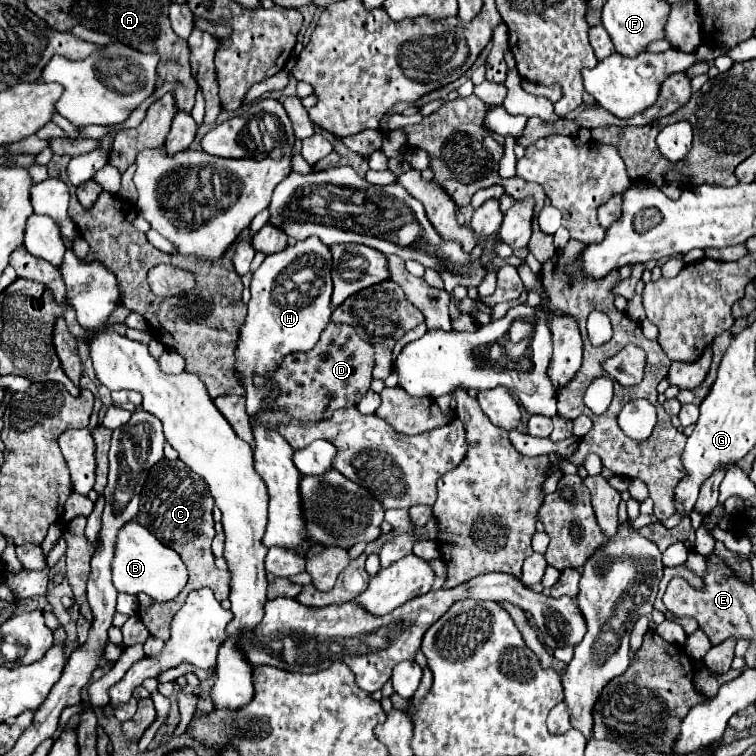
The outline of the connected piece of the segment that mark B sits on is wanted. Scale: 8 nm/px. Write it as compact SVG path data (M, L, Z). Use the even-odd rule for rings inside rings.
M135 521L127 523L121 529L115 547L115 561L111 567L113 567L113 585L117 591L131 595L147 593L155 601L171 601L187 585L187 569L179 553L163 545L151 531L147 531Z

